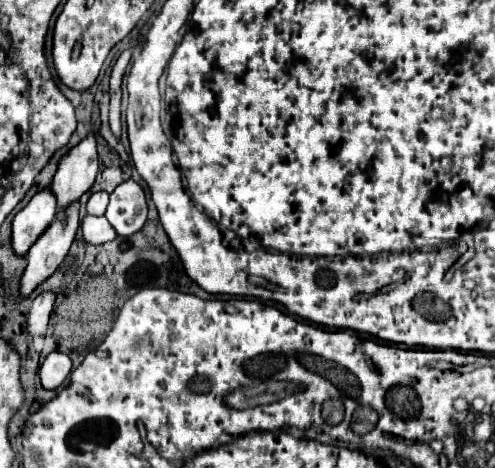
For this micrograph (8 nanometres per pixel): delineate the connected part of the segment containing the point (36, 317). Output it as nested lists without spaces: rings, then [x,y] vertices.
[[[48,290],[48,292],[40,292],[38,298],[32,302],[28,312],[28,330],[32,336],[44,336],[54,300],[56,300],[56,294]]]

